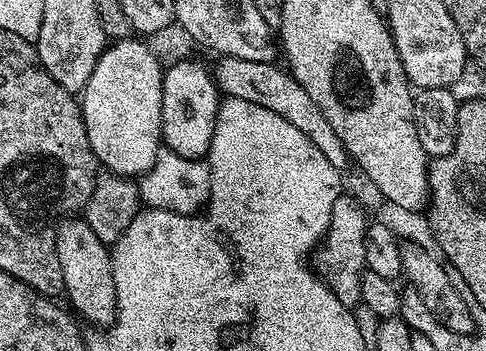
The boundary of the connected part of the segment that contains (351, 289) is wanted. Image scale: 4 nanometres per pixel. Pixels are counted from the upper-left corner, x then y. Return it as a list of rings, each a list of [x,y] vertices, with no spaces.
[[[343,194],[335,202],[335,210],[331,214],[329,229],[315,252],[315,271],[325,285],[343,302],[343,306],[356,309],[361,304],[361,275],[366,272],[365,235],[371,223],[370,217],[363,205],[348,194]]]

